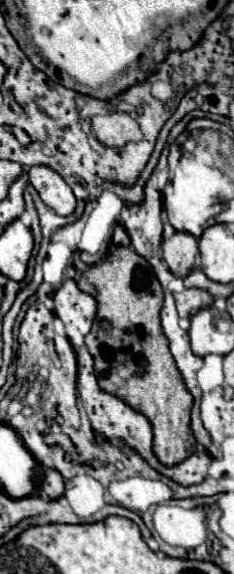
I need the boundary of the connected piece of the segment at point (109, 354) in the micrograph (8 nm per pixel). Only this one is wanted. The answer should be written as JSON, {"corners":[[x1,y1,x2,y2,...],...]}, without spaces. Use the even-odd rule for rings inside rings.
{"corners":[[117,247,115,255,79,273,75,281,83,293,97,301,97,317,85,345,95,361,99,387,127,401,131,409,139,409,151,421,153,449,159,463,167,467,181,463,197,449,189,427,193,397,183,385,159,323,163,289,151,265,133,249]]}

